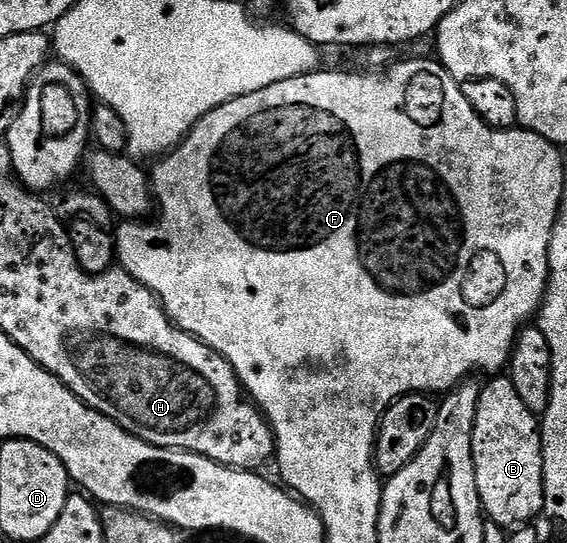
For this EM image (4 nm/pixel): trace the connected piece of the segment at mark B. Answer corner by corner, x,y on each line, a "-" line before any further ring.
493,375
481,386
479,407
475,411
473,432
475,483
479,491
484,516
492,524
502,527
520,527
530,524
532,517
541,517
545,508
545,480
543,479
543,451
538,414
527,411
523,399
515,392
515,383
508,375

